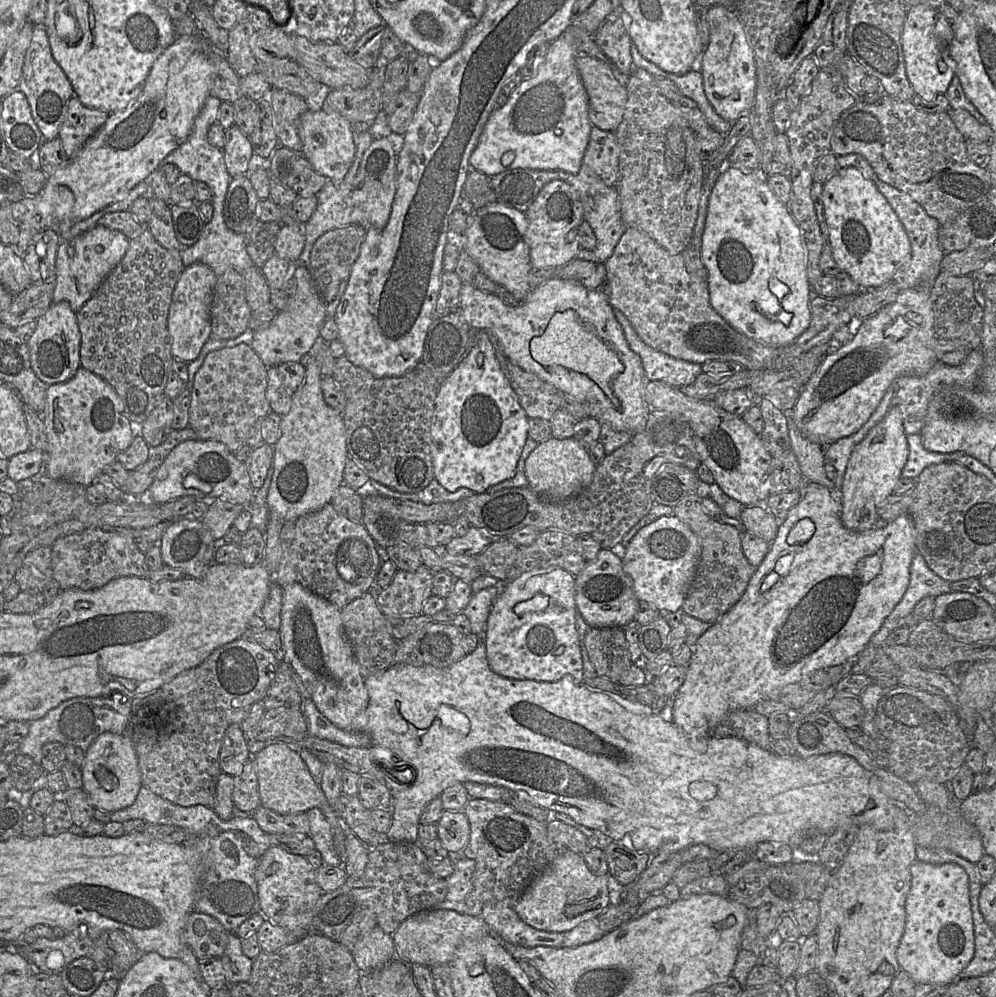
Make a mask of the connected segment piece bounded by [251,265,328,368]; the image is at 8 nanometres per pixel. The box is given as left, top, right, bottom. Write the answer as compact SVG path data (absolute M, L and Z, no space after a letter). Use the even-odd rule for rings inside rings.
M298 265L294 277L297 288L295 293L290 295L286 308L279 311L271 323L254 332L251 347L267 368L286 362L299 362L310 352L328 317L326 312L328 303L325 303L319 295L310 268Z

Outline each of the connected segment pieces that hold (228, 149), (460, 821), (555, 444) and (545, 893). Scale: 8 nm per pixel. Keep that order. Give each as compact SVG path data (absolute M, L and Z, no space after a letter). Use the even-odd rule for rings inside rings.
M234 124L225 130L224 160L232 178L247 175L255 165L253 147L243 132Z
M444 810L438 821L438 838L448 852L461 852L470 837L470 824L464 811Z
M551 436L538 443L525 462L528 487L550 500L563 500L579 494L593 479L597 465L590 459L588 448L575 437L559 439Z
M559 851L554 861L532 880L513 908L517 915L533 928L549 932L569 931L583 921L597 918L610 905L608 881L608 875L593 873L581 854Z

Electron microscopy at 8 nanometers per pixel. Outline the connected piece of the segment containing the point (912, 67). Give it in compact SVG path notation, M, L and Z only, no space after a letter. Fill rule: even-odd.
M925 5L907 8L901 43L906 74L916 95L931 101L938 94L946 93L956 75L957 63L950 56L950 44L953 39L952 26L939 10Z

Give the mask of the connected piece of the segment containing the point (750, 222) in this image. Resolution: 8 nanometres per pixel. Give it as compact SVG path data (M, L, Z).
M734 166L724 168L710 192L708 215L702 235L701 259L707 270L707 282L712 307L736 330L746 336L775 347L791 345L809 326L811 320L810 300L813 296L808 280L805 253L799 226L789 211L789 205L783 203L772 191L767 182L761 181L753 169L739 169Z

